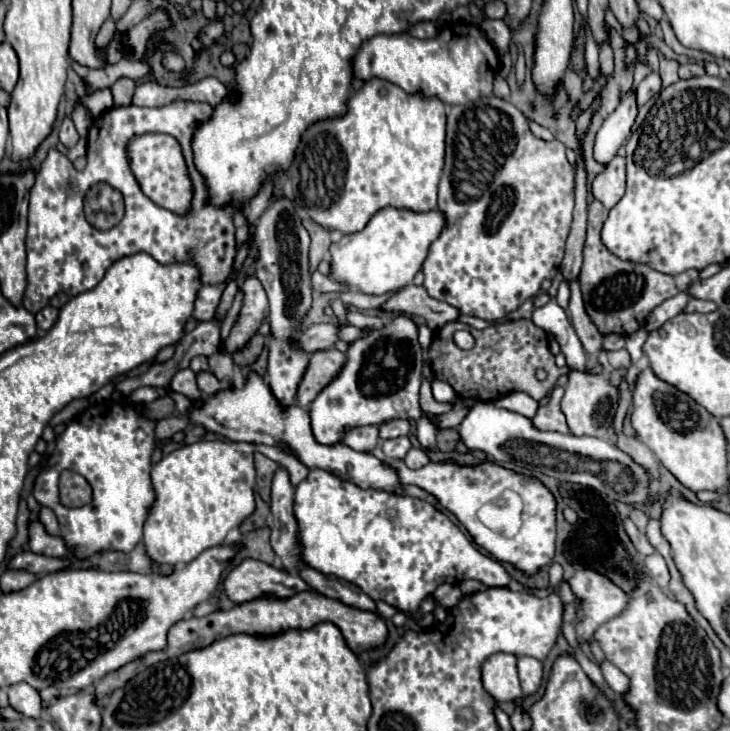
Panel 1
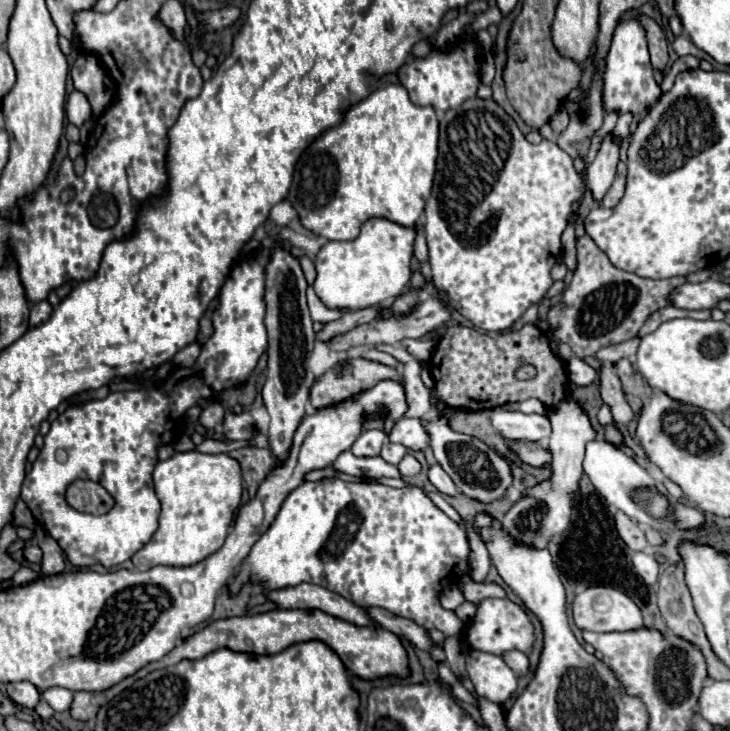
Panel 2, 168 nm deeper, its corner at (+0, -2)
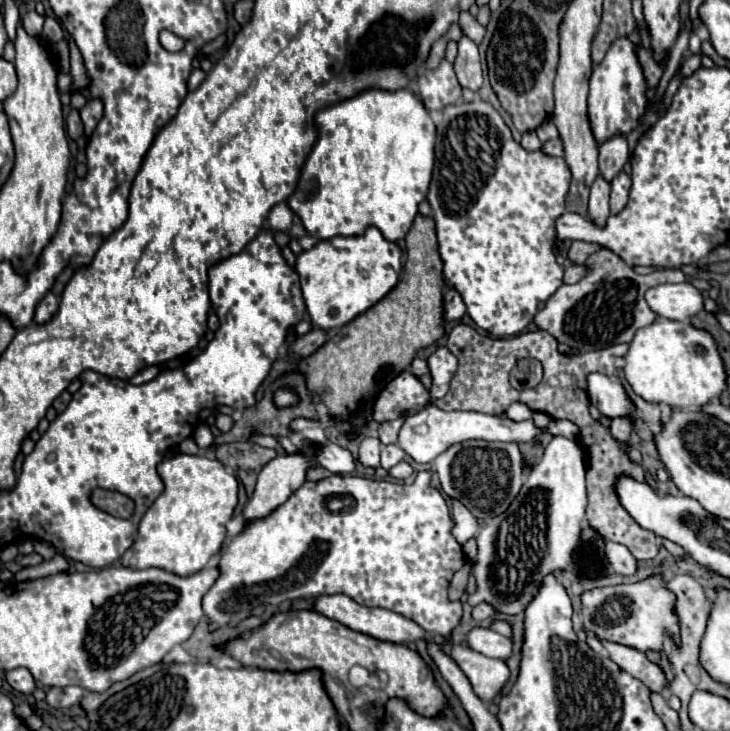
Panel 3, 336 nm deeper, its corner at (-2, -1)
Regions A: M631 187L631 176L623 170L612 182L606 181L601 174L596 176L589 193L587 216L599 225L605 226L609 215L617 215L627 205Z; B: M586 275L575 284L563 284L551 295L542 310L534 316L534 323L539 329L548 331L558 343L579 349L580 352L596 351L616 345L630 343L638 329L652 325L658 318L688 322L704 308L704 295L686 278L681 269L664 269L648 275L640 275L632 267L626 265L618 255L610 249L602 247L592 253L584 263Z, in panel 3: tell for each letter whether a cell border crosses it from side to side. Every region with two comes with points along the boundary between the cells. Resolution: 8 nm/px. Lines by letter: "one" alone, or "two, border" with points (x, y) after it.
A: two, border (611, 182), (608, 199), (608, 209), (611, 213)
B: two, border (686, 280), (657, 284), (645, 293), (645, 301), (659, 317)

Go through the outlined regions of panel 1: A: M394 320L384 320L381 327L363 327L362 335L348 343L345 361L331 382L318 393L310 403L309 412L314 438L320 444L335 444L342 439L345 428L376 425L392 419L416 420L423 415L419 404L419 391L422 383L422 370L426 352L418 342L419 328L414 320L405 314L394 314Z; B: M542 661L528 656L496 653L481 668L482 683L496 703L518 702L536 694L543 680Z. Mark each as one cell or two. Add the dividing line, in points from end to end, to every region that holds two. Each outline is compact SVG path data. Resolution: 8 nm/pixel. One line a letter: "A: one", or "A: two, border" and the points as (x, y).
A: one
B: two, border (517, 657), (516, 669), (521, 698)

